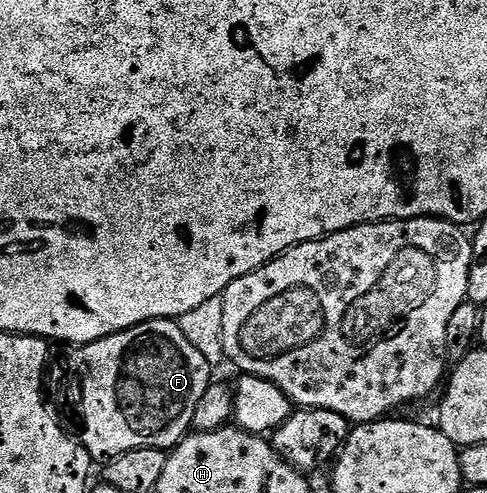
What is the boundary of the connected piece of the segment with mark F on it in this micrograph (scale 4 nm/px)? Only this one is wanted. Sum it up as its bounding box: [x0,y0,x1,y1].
[75,319,213,463]

